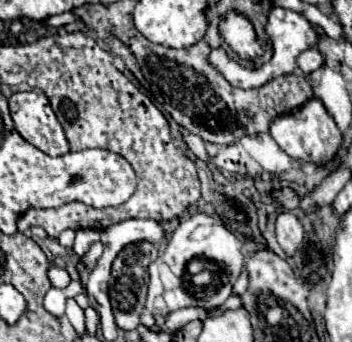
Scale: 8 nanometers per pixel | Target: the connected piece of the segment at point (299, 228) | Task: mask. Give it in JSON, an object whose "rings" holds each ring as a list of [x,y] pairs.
{"rings":[[[289,211],[277,217],[277,241],[287,257],[291,257],[303,241],[303,225]]]}

